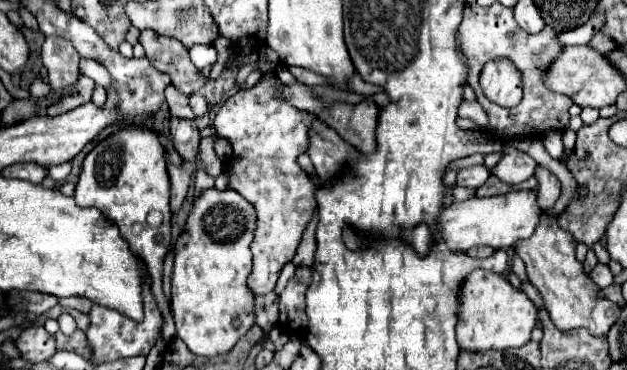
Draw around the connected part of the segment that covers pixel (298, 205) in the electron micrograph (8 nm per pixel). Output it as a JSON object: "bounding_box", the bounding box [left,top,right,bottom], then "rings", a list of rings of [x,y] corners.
{"bounding_box":[215,73,315,295],"rings":[[[265,73],[251,89],[239,89],[215,115],[215,129],[233,147],[231,183],[257,209],[255,241],[251,243],[253,271],[247,287],[253,295],[273,291],[277,277],[287,261],[293,259],[301,233],[307,227],[315,207],[315,185],[297,165],[297,157],[309,149],[309,123],[315,115],[301,111],[283,99],[283,83],[275,73]]]}

